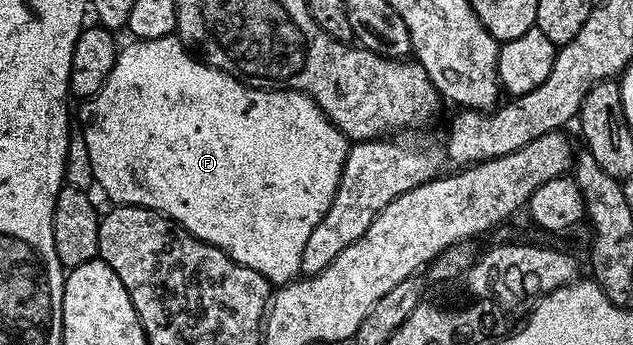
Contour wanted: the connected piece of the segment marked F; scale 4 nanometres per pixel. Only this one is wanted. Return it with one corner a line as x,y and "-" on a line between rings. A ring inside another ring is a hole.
176,36
146,42
133,40
130,43
126,50
124,47
118,53
115,68
111,68
111,76
107,76
103,88
99,88
95,97
84,103
81,130
77,124
70,125
64,185
88,191
94,178
98,188
110,198
110,203
158,210
179,223
189,234
222,250
231,260
247,268
255,268
255,272
263,275
274,287
280,288
294,281
301,274
303,248
307,248
307,240
311,232
315,232
315,224
323,220
339,188
341,169
349,155
350,139
317,107
315,100
306,94
301,94
298,90
257,90
253,86
246,86
237,78
216,70
208,62
194,56

